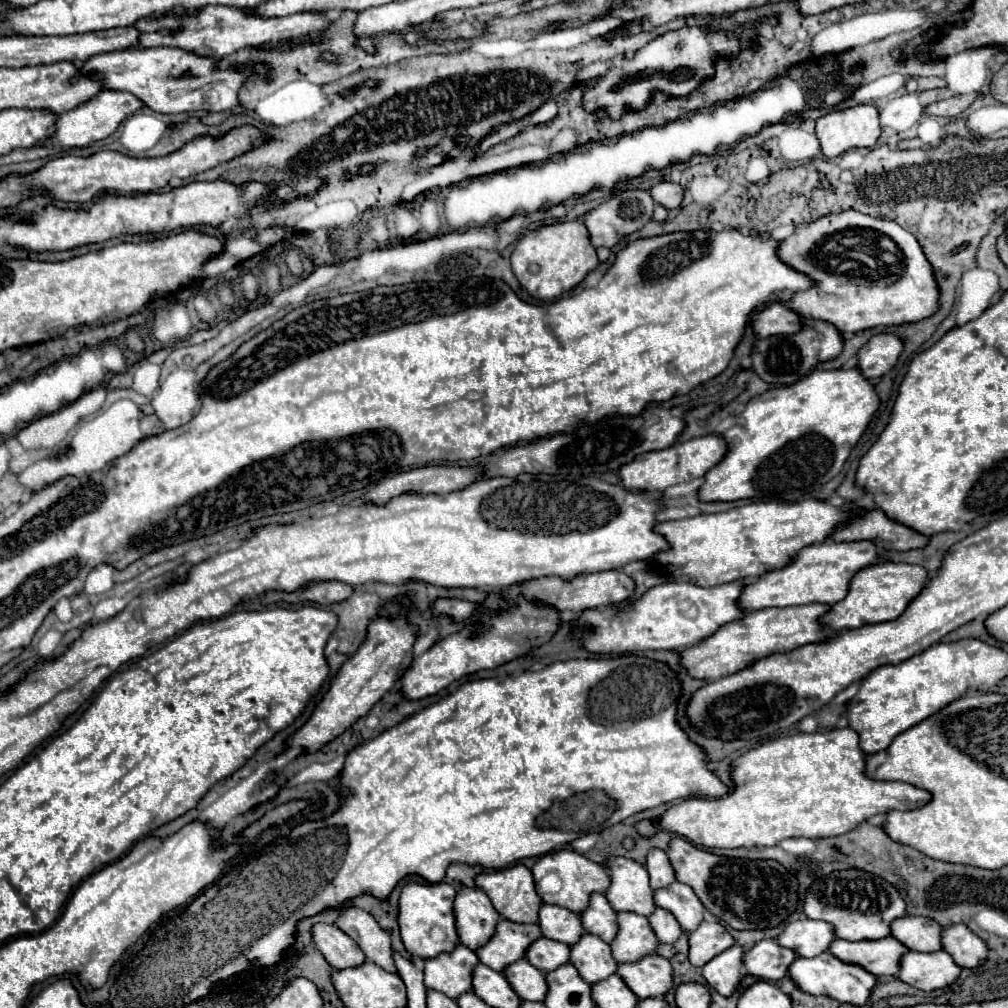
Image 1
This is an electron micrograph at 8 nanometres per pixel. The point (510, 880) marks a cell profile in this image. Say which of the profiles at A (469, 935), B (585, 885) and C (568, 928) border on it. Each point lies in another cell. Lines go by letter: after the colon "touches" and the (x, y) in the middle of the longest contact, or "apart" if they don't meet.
A: touches (490, 901)
B: touches (535, 887)
C: touches (538, 913)

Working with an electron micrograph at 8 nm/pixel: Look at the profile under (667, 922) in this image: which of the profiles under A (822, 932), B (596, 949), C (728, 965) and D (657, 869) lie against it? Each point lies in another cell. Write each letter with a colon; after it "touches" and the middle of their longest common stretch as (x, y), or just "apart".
A: apart
B: apart
C: apart
D: apart

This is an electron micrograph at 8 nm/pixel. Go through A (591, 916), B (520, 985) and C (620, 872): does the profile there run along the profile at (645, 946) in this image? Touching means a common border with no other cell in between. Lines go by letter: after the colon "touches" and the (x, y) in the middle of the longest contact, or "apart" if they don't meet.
A: touches (618, 929)
B: apart
C: touches (634, 913)

